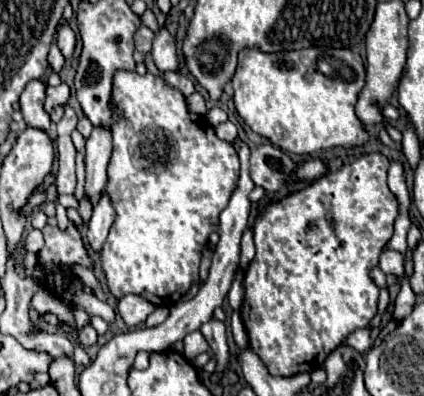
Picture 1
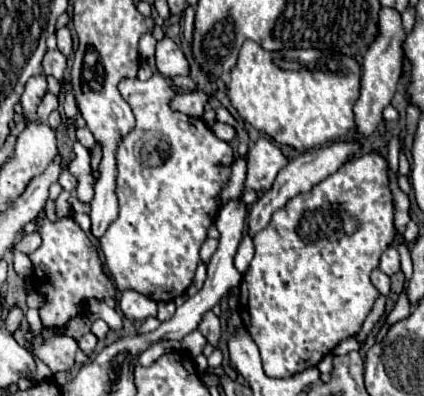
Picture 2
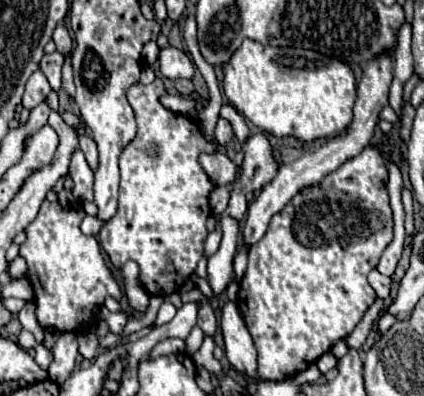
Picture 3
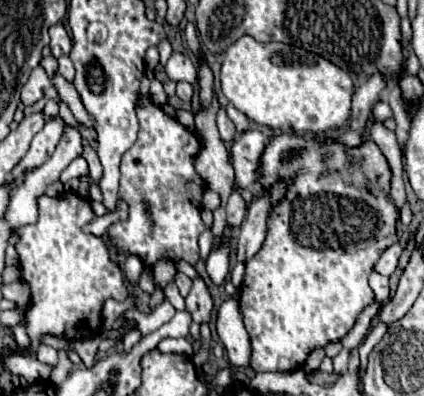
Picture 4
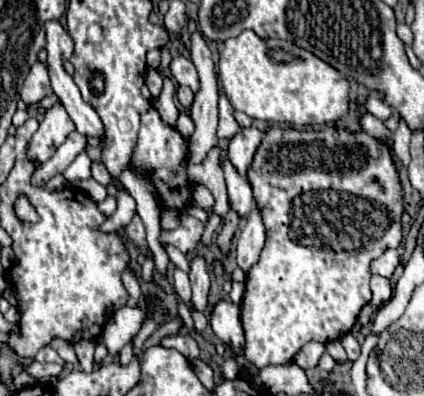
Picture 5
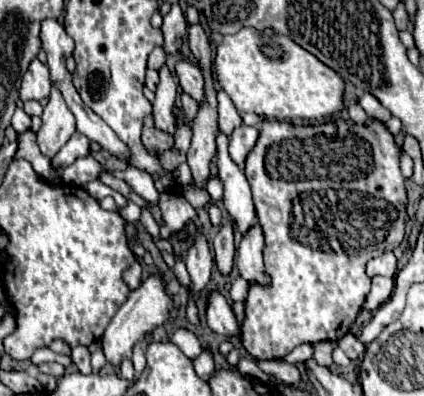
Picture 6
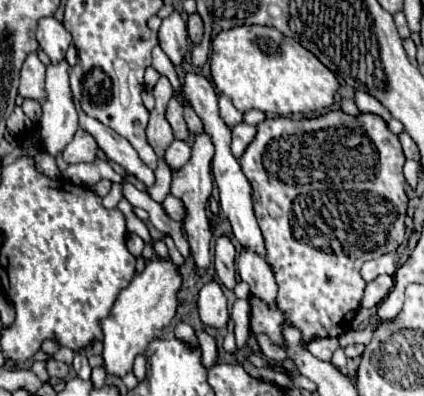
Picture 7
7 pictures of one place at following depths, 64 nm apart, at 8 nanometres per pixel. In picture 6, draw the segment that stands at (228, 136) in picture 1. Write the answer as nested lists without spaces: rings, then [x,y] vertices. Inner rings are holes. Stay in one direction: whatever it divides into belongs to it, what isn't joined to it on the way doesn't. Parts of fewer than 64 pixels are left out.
[[[218,88],[218,126],[220,130],[230,136],[230,132],[240,124],[242,124],[242,116],[238,114],[236,106],[228,98],[228,94]]]

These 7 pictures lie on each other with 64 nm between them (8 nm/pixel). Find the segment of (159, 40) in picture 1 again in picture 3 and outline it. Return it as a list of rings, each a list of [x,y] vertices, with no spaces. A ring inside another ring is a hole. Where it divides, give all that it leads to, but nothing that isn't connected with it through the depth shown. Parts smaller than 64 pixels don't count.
[[[166,48],[160,52],[160,72],[170,80],[178,80],[178,78],[192,80],[194,62],[188,58],[186,52],[178,48]]]

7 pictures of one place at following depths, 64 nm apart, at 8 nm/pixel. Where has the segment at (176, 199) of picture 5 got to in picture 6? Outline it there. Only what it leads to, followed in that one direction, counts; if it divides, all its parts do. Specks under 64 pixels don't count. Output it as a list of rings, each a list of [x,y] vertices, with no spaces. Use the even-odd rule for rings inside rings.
[[[148,116],[146,122],[144,122],[142,142],[144,142],[144,146],[146,146],[152,154],[158,156],[160,152],[164,152],[166,148],[170,148],[170,146],[174,144],[174,138],[168,136],[168,134],[164,134],[164,132],[160,132],[160,130],[156,130],[156,128],[154,128],[154,122],[152,122],[152,116]]]

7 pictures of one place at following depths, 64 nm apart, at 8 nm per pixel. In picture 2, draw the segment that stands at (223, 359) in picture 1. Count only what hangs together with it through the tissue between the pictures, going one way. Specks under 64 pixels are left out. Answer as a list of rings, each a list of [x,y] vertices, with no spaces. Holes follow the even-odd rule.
[[[206,312],[198,330],[206,336],[206,340],[212,344],[212,346],[218,346],[218,340],[220,340],[220,320],[214,312]]]

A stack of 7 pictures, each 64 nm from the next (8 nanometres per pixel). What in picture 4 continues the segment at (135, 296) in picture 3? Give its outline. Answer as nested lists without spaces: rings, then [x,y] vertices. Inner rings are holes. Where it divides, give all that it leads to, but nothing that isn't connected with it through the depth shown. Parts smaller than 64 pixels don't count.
[[[128,256],[126,264],[124,264],[124,272],[126,272],[130,284],[136,284],[138,282],[140,270],[142,270],[142,260],[138,256]]]

